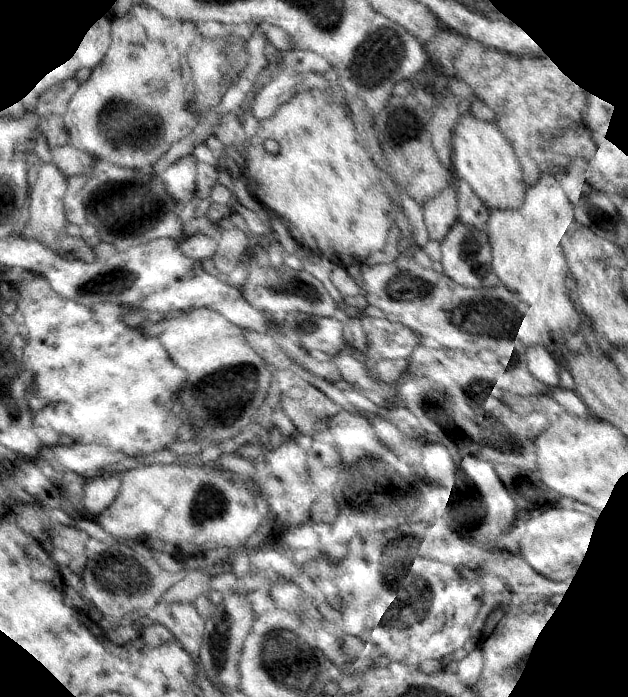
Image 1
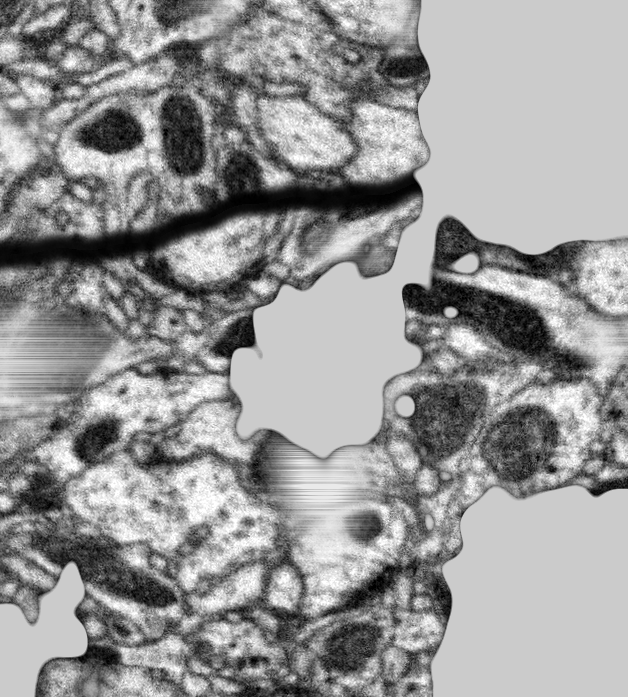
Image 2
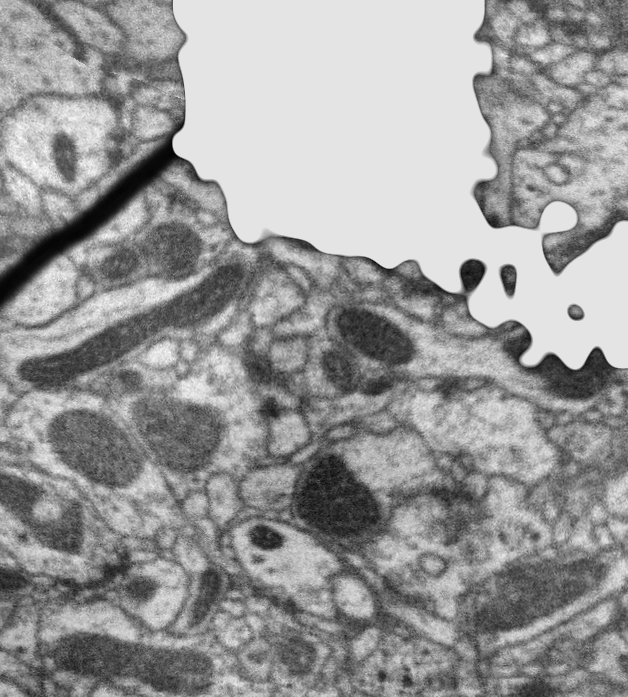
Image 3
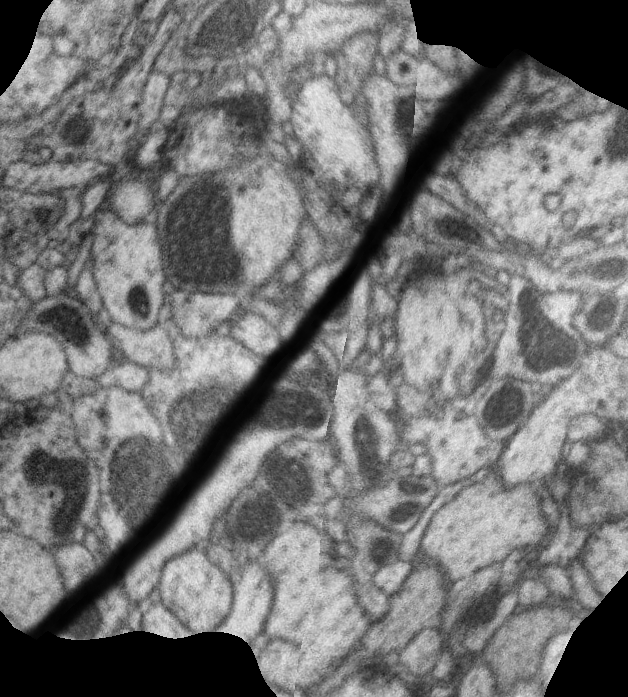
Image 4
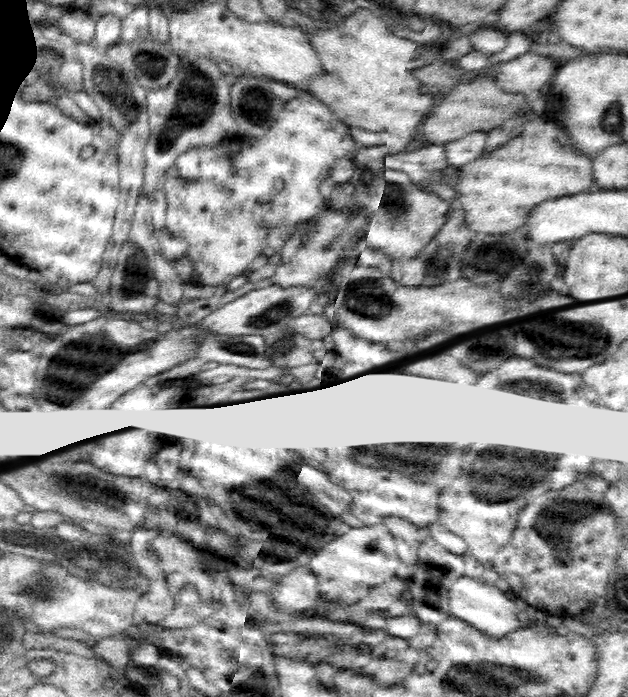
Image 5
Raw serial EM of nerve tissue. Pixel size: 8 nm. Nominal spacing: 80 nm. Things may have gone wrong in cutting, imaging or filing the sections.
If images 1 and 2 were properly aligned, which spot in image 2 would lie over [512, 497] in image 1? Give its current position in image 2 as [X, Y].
[541, 278]

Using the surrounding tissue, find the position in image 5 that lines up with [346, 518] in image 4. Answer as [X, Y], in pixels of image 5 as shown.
[409, 225]

